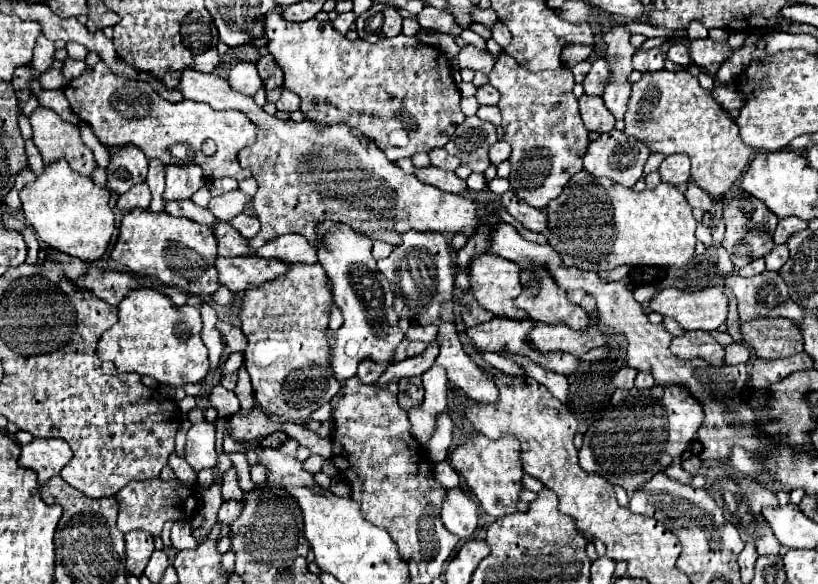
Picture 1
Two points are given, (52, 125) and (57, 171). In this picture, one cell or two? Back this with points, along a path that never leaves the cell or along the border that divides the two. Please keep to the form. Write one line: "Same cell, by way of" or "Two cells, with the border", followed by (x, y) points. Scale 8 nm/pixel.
Two cells, with the border (45, 165), (52, 164), (52, 162), (56, 162), (60, 158), (65, 158), (77, 173), (90, 177)

